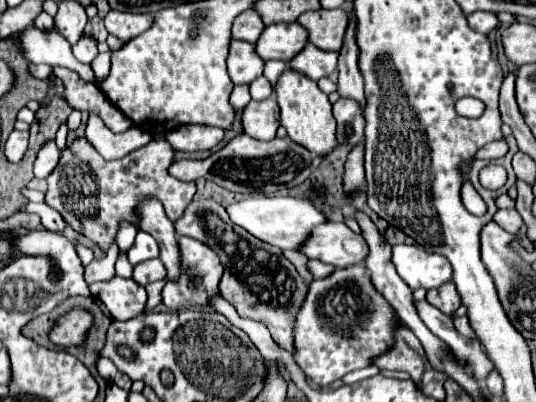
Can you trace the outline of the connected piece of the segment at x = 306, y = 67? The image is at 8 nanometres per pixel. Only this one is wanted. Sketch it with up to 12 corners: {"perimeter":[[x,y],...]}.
{"perimeter":[[307,44],[287,68],[319,80],[337,66],[337,52]]}

